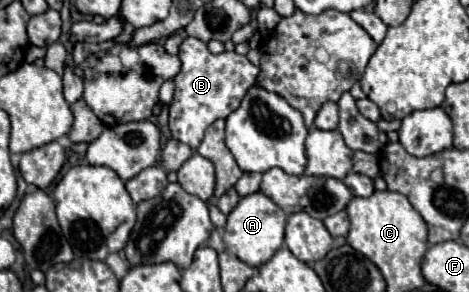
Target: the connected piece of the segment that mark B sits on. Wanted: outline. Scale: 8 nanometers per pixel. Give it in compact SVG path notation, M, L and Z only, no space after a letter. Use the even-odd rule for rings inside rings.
M190 36L184 38L178 56L182 62L182 70L174 78L176 90L170 104L170 130L176 140L196 150L204 138L206 128L218 118L228 118L240 106L242 98L256 84L258 66L236 52L212 54L204 42Z

